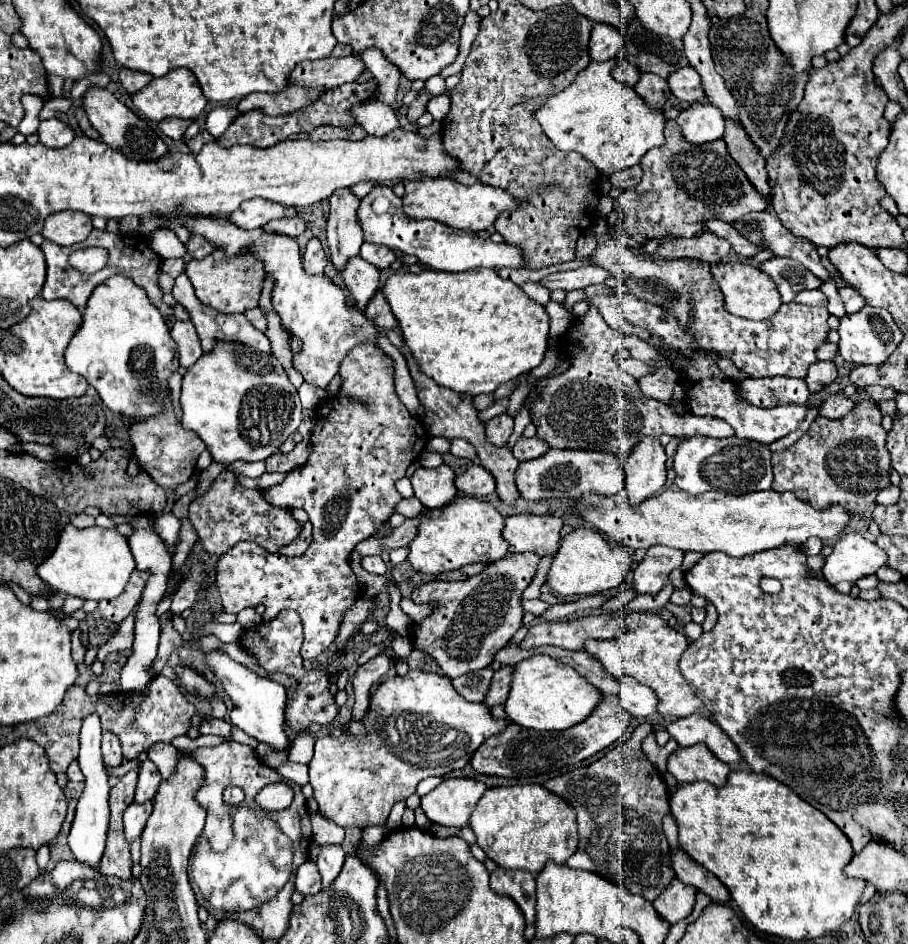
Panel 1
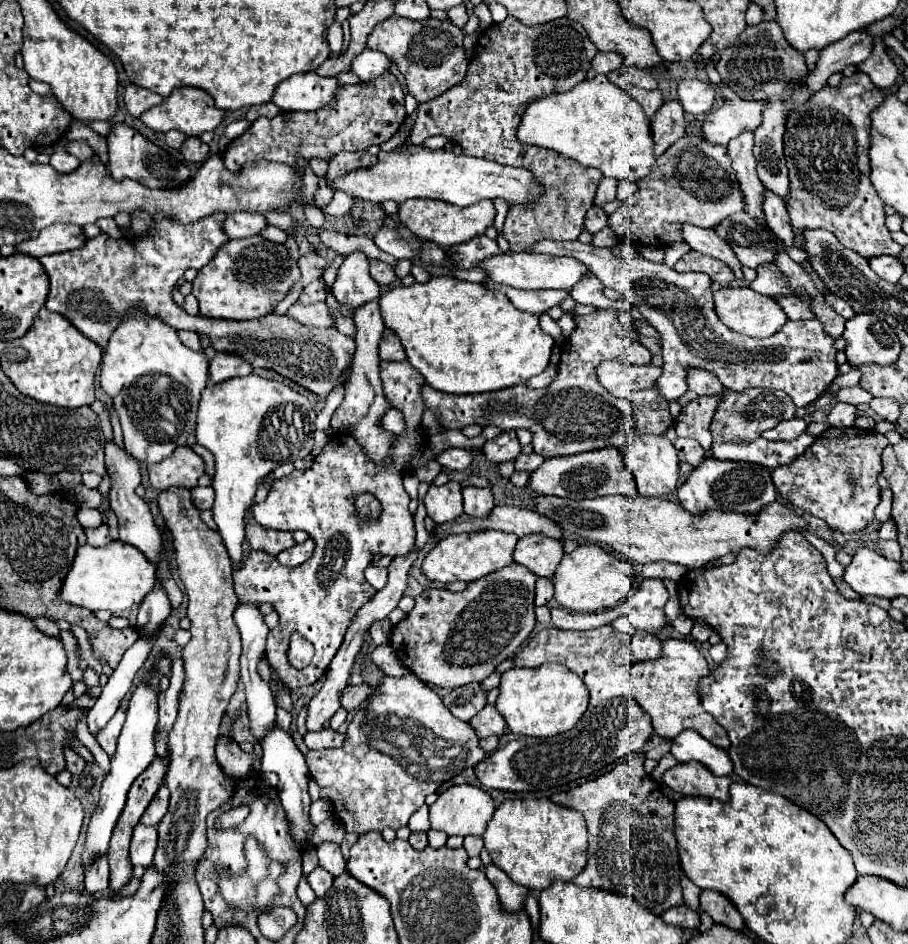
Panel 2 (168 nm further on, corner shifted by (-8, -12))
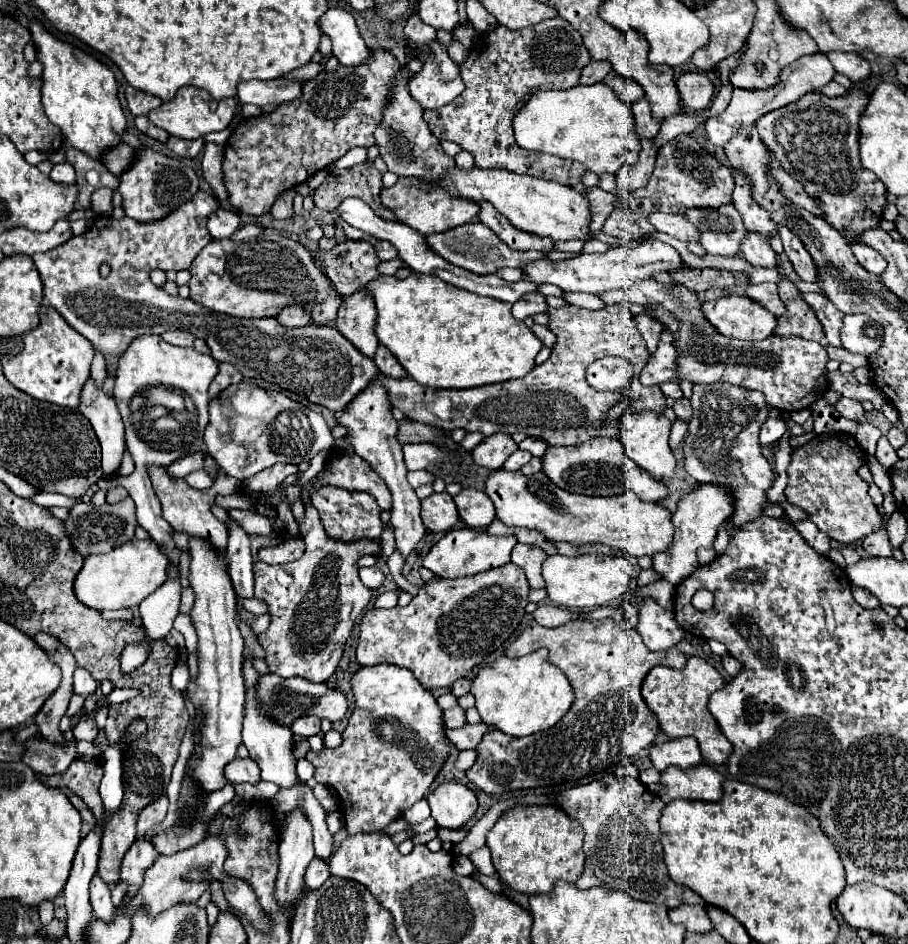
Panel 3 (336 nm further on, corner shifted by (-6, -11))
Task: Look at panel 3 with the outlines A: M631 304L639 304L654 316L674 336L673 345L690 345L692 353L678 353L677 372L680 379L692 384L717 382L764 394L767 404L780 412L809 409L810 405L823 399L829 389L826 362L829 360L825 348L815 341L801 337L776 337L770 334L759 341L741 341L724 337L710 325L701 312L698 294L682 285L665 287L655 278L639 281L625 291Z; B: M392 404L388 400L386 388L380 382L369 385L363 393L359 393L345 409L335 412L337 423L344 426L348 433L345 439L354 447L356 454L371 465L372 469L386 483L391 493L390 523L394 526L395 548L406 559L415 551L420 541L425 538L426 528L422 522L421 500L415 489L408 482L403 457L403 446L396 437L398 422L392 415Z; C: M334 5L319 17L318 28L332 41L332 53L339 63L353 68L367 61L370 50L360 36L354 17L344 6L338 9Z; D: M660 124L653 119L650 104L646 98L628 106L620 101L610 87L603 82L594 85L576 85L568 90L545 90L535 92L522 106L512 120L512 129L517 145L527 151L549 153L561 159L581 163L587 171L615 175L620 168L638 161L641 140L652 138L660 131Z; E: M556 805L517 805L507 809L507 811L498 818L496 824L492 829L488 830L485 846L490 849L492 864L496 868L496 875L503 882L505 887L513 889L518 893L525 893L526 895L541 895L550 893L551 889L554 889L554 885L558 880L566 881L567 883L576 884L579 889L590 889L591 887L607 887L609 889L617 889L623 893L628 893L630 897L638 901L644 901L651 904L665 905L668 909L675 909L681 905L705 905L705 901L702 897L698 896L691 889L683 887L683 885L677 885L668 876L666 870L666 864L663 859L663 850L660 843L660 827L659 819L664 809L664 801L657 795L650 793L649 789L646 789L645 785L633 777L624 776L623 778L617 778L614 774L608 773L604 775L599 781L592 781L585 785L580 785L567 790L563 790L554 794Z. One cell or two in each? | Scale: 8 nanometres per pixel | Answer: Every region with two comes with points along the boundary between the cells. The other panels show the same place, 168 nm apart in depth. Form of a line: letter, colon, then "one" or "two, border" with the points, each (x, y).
A: one
B: one
C: one
D: two, border (631, 106), (630, 112), (633, 116), (633, 129), (641, 139)
E: two, border (556, 805), (571, 816), (584, 832), (582, 840), (583, 871), (575, 883)

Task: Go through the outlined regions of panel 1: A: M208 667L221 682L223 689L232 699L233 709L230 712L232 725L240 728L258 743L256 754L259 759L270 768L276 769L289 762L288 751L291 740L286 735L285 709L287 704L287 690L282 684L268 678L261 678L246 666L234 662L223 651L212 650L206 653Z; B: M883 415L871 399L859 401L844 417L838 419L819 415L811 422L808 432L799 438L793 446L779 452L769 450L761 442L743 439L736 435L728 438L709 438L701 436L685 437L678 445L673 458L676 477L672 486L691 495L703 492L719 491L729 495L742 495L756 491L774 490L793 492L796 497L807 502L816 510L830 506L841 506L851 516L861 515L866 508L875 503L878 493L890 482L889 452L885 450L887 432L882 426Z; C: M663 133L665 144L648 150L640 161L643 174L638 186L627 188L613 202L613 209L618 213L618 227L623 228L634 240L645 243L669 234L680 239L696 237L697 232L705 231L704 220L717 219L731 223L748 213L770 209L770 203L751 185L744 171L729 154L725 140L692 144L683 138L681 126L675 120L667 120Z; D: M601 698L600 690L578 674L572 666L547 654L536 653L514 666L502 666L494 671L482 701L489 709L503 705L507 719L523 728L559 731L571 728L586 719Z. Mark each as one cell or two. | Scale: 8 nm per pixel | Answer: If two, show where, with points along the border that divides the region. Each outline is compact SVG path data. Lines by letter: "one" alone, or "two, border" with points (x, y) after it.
A: two, border (258, 743), (260, 741), (265, 743), (277, 751), (288, 750)
B: two, border (773, 453), (770, 456), (772, 468), (771, 488)
C: one
D: two, border (511, 666), (508, 692), (503, 705)

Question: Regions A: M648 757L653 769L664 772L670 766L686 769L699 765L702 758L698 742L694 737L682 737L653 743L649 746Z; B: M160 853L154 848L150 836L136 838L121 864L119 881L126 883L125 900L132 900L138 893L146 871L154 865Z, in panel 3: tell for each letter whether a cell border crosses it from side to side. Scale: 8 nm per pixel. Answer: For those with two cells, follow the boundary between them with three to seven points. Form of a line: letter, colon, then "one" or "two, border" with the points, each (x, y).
A: one
B: one

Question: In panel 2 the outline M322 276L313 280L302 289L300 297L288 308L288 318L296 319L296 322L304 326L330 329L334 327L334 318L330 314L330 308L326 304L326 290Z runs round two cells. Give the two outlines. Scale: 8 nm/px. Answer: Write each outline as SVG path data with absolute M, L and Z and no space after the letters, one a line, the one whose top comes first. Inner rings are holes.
M322 276L313 280L302 289L300 297L297 300L300 305L311 305L316 302L324 302L327 298L324 288L324 278Z
M326 301L311 305L300 305L299 302L295 302L291 308L288 308L286 315L288 318L296 319L296 322L300 322L304 326L314 328L330 329L336 324Z

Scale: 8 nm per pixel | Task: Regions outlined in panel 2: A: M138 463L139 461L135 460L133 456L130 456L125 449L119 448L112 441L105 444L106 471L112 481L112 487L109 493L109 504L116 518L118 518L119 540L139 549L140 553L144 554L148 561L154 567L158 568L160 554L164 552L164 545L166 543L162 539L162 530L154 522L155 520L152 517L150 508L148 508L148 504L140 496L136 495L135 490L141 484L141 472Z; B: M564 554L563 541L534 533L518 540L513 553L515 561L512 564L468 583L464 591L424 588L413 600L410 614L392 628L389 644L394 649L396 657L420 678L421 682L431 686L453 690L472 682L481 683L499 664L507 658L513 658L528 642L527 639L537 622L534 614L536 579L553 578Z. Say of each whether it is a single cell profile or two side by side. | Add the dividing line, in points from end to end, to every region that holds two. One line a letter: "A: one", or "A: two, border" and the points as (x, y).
A: one
B: two, border (514, 561), (527, 567), (536, 577)

